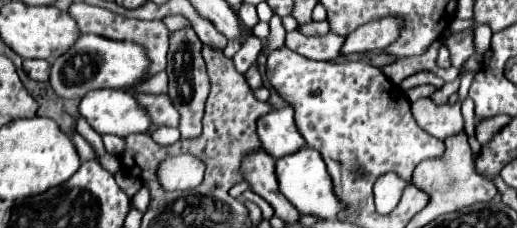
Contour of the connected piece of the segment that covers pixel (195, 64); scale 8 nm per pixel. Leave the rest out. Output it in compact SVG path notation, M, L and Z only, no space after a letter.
M193 29L175 31L169 37L169 53L167 53L167 75L169 75L169 97L173 105L181 113L181 137L193 139L201 135L201 119L205 113L205 99L209 95L209 75L205 69L205 61L201 57L201 41Z

